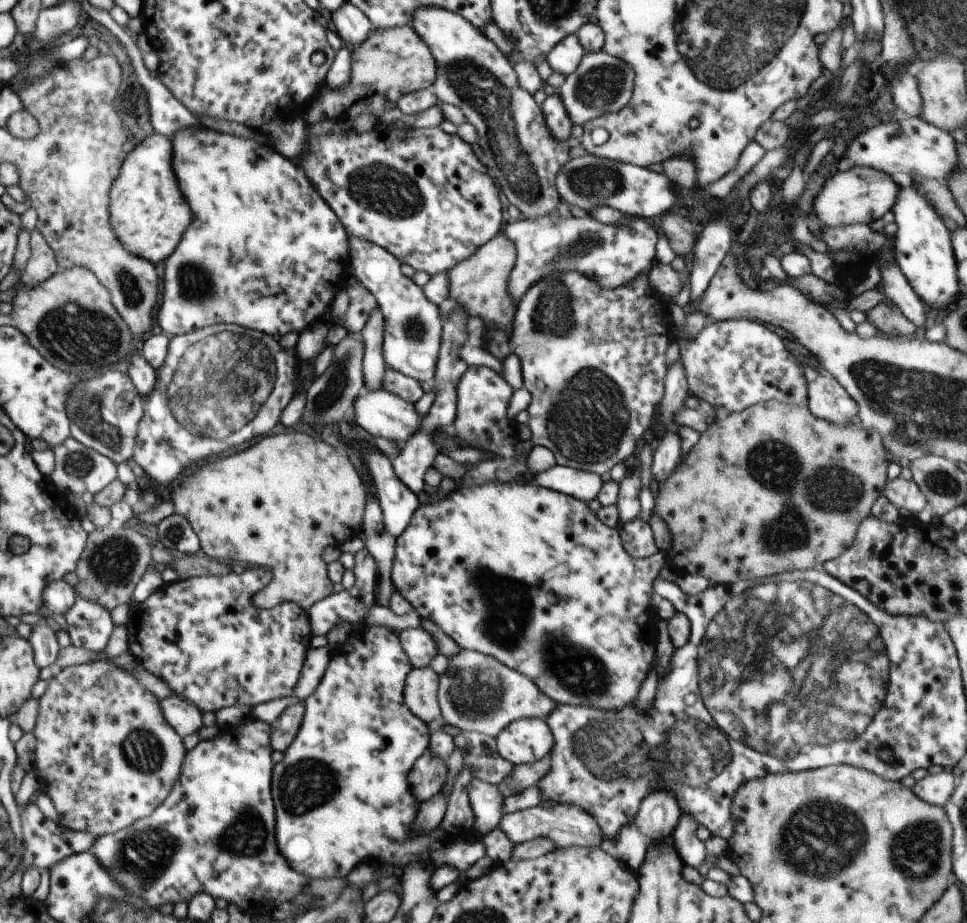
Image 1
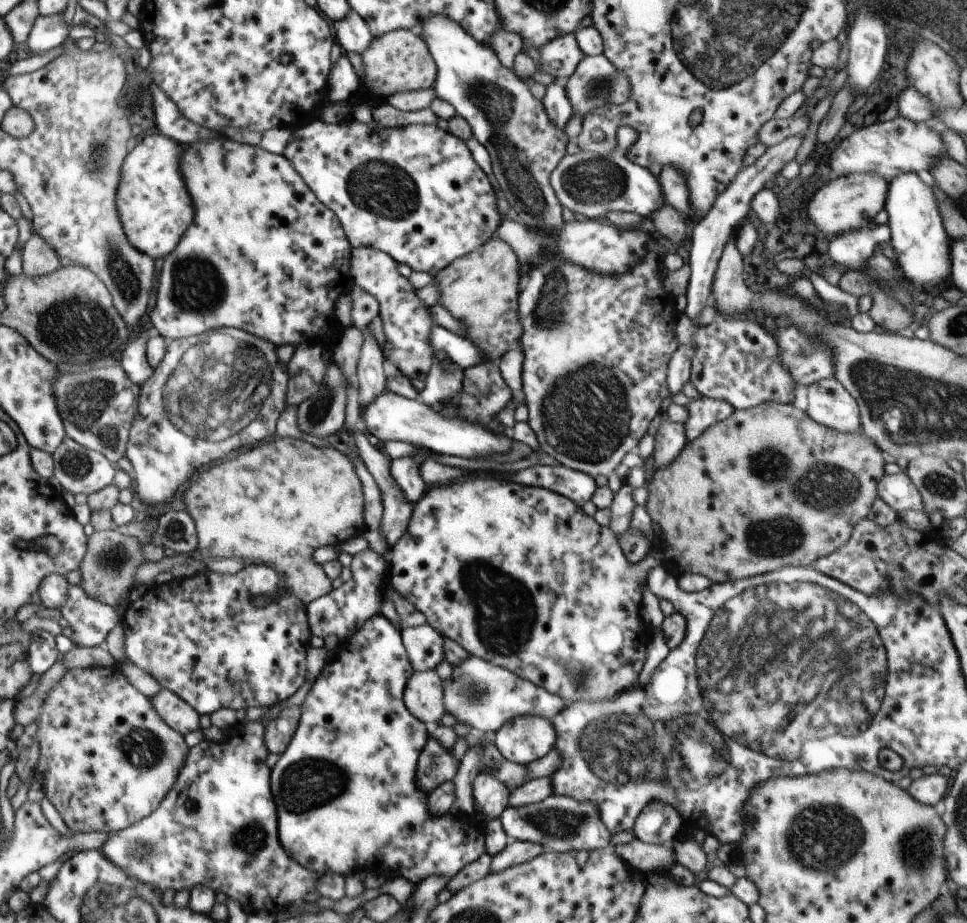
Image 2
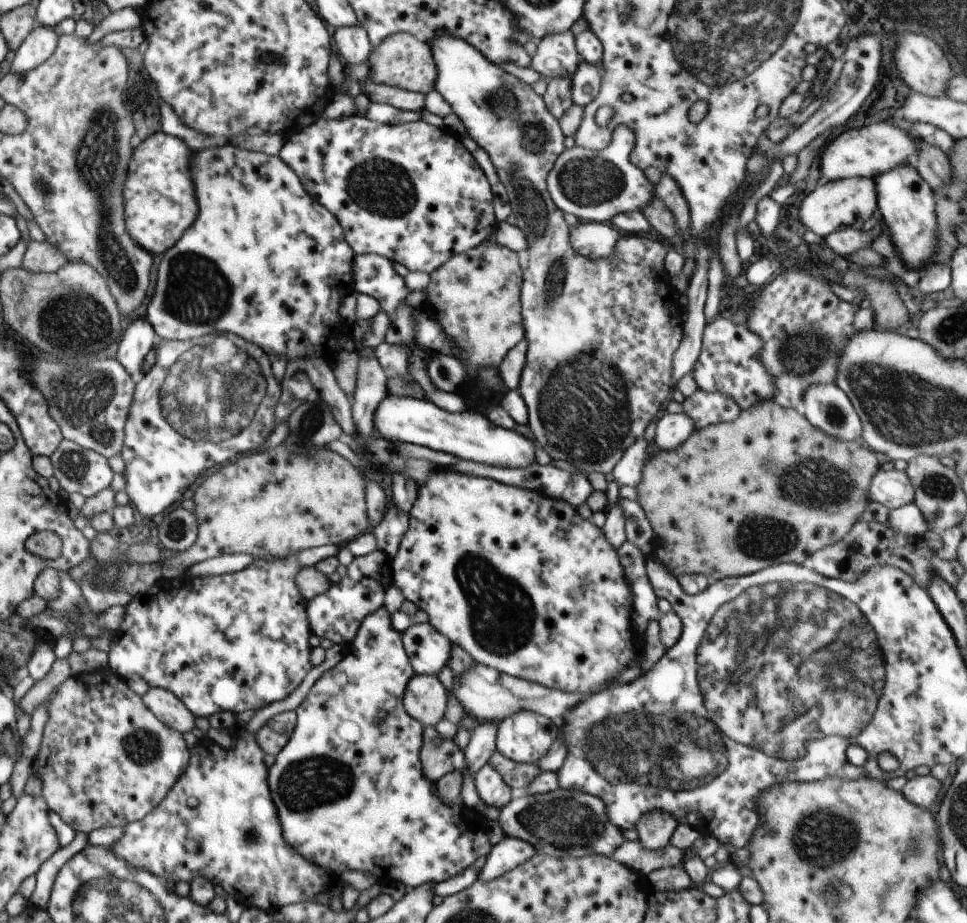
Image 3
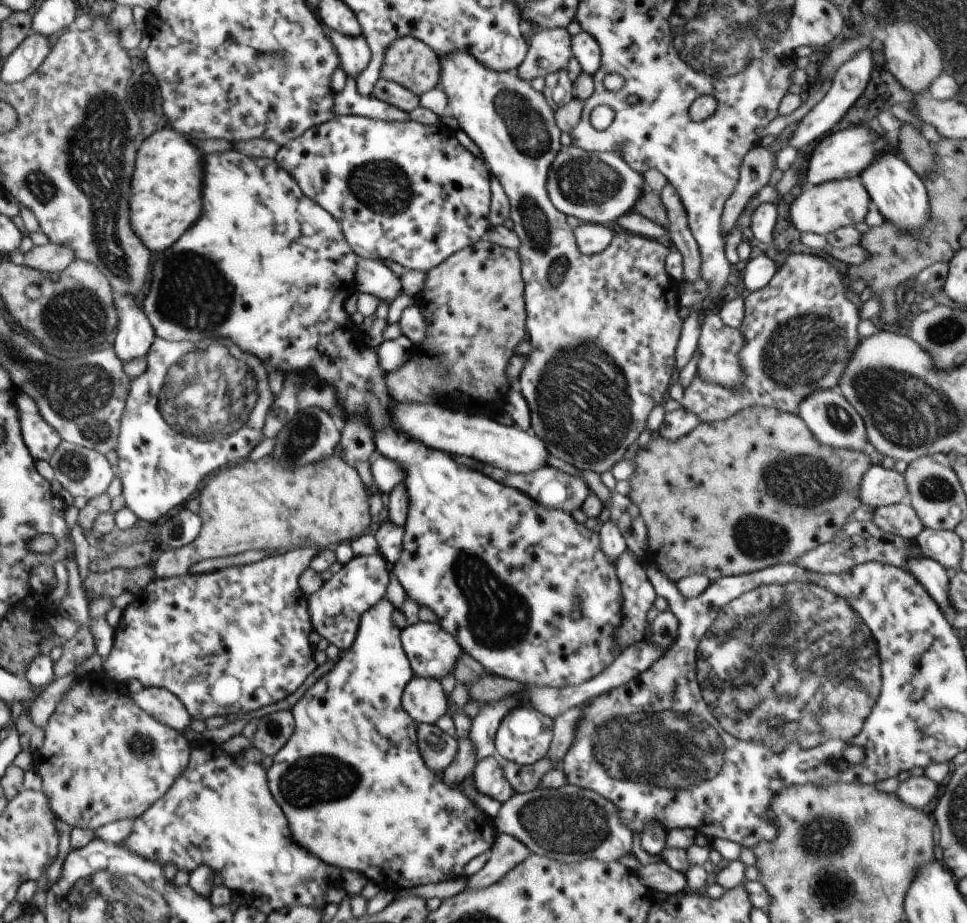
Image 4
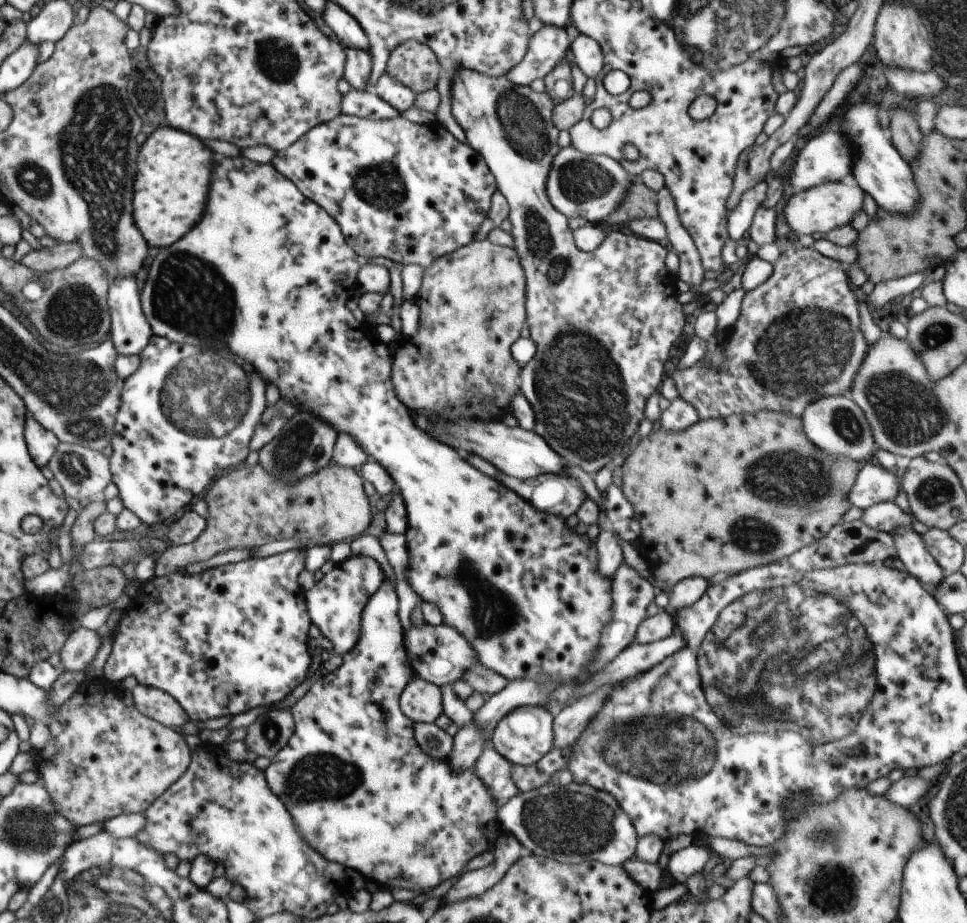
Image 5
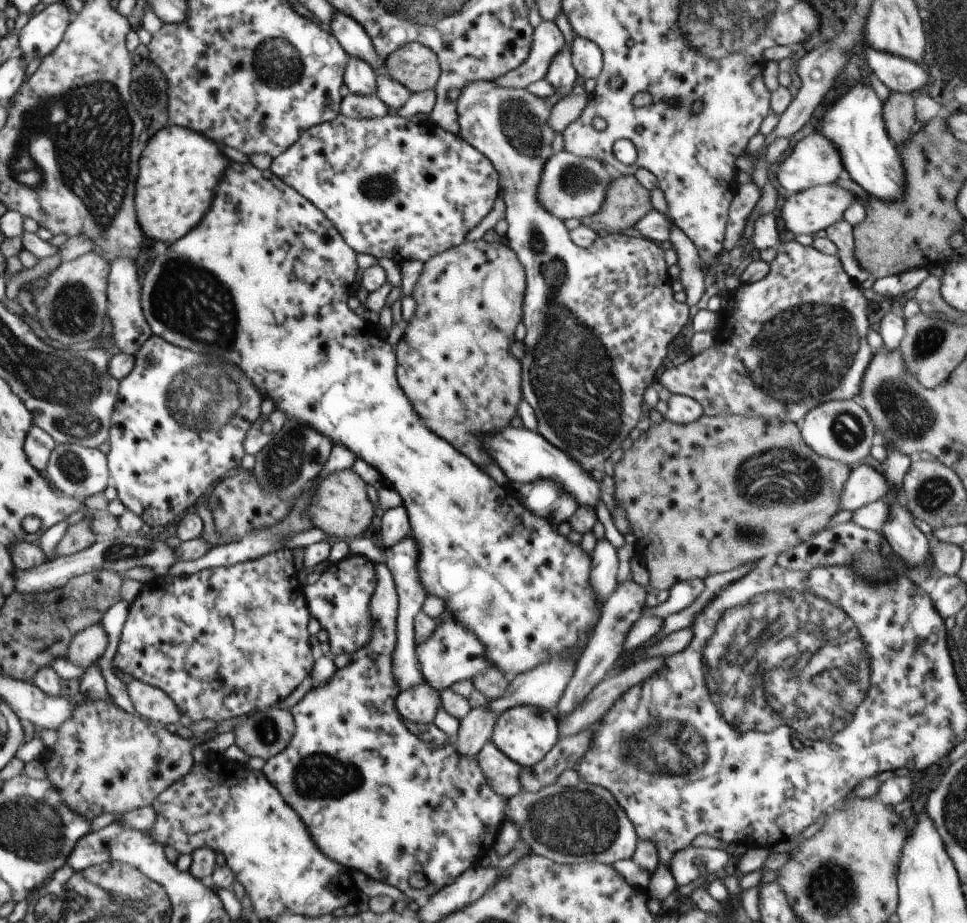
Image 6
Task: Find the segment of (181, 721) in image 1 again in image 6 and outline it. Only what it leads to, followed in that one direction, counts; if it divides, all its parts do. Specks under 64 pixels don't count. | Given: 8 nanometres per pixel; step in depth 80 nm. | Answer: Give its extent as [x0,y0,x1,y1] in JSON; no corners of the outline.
[127,678,180,726]

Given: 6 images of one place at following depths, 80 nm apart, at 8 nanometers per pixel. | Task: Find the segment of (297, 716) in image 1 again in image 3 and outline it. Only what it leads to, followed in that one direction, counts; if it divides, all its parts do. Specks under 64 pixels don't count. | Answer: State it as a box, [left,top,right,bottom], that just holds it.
[256,711,296,755]

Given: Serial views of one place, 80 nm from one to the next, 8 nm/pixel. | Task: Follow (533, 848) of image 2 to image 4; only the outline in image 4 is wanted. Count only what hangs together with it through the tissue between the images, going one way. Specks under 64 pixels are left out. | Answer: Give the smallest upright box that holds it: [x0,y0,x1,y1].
[467,833,531,888]

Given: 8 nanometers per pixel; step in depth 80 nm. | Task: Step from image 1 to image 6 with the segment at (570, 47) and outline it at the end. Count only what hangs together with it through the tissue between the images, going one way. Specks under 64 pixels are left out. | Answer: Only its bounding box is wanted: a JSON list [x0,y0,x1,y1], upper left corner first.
[494,20,564,89]

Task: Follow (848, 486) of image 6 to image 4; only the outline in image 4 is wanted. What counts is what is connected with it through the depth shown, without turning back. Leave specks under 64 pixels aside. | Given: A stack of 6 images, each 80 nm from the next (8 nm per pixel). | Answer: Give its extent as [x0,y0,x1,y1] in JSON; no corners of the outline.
[859,464,908,509]

